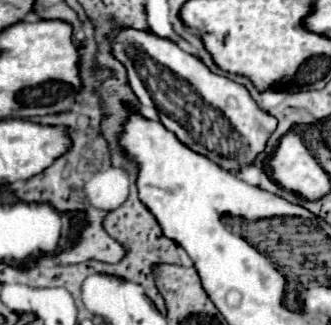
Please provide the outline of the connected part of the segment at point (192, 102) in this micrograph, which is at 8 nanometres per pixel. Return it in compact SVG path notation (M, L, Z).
M137 30L117 32L113 40L113 54L125 64L129 72L131 90L137 94L139 102L143 106L155 108L159 112L161 124L169 132L173 132L177 140L183 142L187 148L207 156L227 172L237 172L241 164L255 164L257 156L263 154L269 136L277 128L277 118L261 110L243 84L211 72L197 56L183 52L175 42L159 38L151 32L137 32Z

